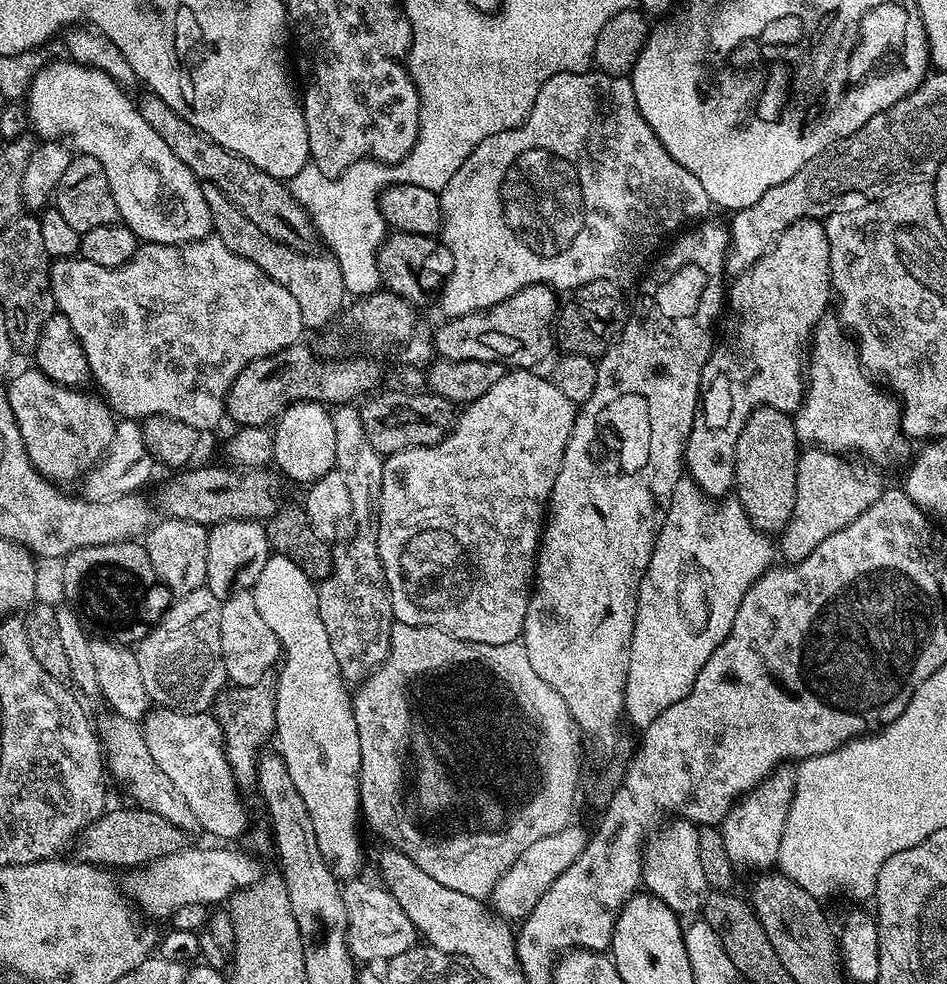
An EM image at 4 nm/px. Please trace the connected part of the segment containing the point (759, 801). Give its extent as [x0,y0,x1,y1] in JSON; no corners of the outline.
[718,763,796,870]

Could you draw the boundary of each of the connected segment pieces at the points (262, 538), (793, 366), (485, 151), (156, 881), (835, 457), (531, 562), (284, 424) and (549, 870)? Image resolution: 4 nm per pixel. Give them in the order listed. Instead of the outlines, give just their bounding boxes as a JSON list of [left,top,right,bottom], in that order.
[[206,520,270,598],[684,220,833,498],[438,70,714,318],[126,847,261,918],[778,446,882,561],[378,370,577,646],[272,400,336,486],[490,826,586,922]]

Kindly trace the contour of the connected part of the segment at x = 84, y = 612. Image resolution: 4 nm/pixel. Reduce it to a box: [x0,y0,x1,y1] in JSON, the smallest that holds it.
[63,540,170,646]

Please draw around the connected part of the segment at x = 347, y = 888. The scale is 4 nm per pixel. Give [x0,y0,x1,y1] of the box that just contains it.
[342,878,418,962]

